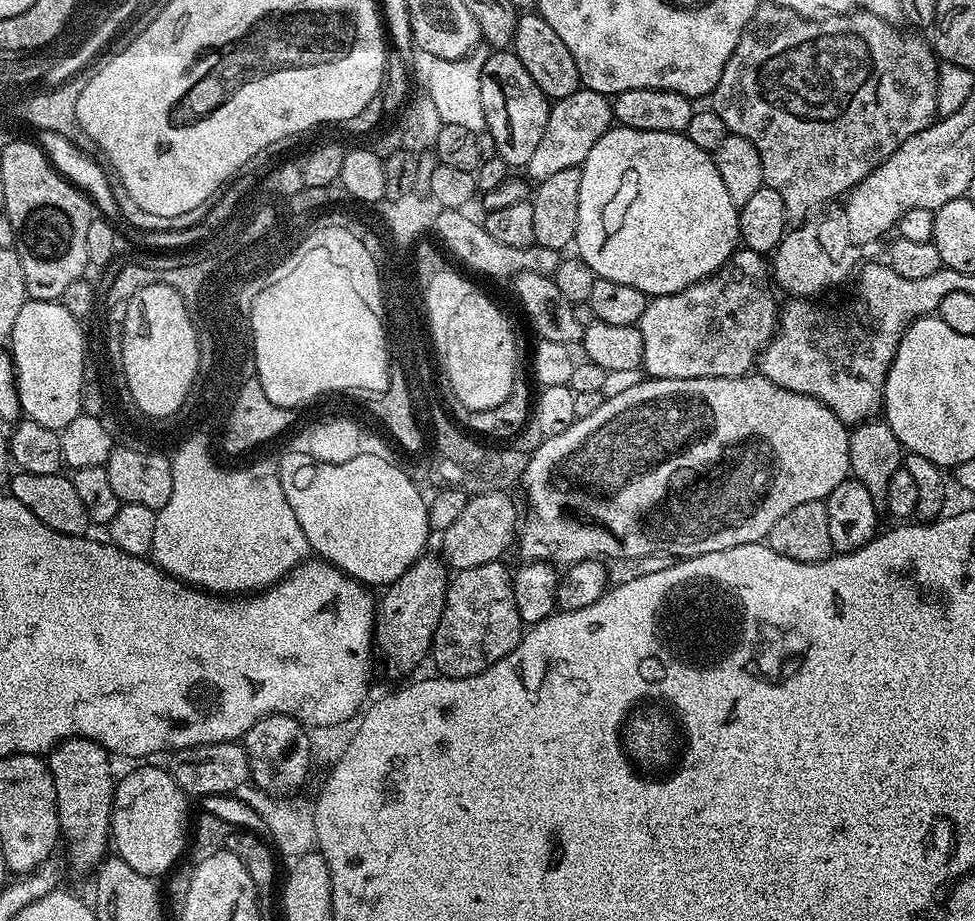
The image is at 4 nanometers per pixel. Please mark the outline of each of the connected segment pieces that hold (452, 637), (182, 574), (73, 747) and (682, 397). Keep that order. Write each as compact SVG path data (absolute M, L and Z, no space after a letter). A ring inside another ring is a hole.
M497 562L495 564L483 564L477 568L471 568L470 570L464 570L462 572L456 572L448 581L448 593L446 594L446 602L444 603L444 609L442 610L442 618L438 622L438 630L434 634L432 639L432 651L430 653L431 663L436 663L436 668L441 677L451 678L454 680L464 680L467 676L476 676L479 672L484 672L488 668L492 668L502 658L513 655L520 647L520 638L522 635L522 625L520 622L520 615L516 609L516 603L514 602L514 590L512 589L513 573L507 572L503 568L503 563Z
M202 441L190 443L180 452L176 460L176 490L170 492L170 502L156 513L156 525L154 526L154 546L150 553L150 559L157 568L160 568L168 576L180 580L183 584L189 584L193 588L203 590L208 594L219 594L224 598L236 598L241 594L260 594L265 589L279 584L286 576L296 572L309 559L310 549L306 534L302 534L302 526L298 526L298 518L294 518L294 510L290 510L290 502L286 502L286 494L282 494L282 482L280 473L276 468L257 468L256 471L243 472L240 475L225 475L216 471L212 463L209 463L206 449Z
M83 738L66 740L46 756L56 791L56 813L60 819L62 840L65 845L68 843L66 860L80 872L91 873L98 869L110 848L114 791L111 762L110 754L102 745Z
M749 374L747 376L735 376L734 378L690 378L689 380L653 380L649 379L648 384L636 384L633 388L628 388L625 392L620 392L617 396L608 396L602 406L598 406L598 410L594 410L594 414L589 416L580 416L575 424L572 424L566 430L562 430L562 434L557 436L549 436L541 439L540 445L528 456L529 465L526 466L524 476L519 480L519 487L524 487L524 508L522 504L522 515L518 520L518 535L514 541L515 551L520 551L520 560L524 562L543 562L551 566L571 566L574 564L583 564L585 562L609 562L608 560L644 560L647 556L676 556L672 558L687 558L689 556L705 556L706 554L714 554L715 552L725 552L734 546L746 546L747 544L758 544L767 541L770 530L774 530L774 522L778 522L778 518L790 514L790 510L794 510L794 506L802 506L806 502L818 502L819 500L827 500L829 494L834 490L834 486L838 486L842 481L849 479L850 476L850 450L848 449L849 431L846 426L841 423L839 418L824 404L809 398L794 394L793 392L782 390L771 384L764 376L759 374ZM636 436L644 436L640 440L640 444L636 441Z

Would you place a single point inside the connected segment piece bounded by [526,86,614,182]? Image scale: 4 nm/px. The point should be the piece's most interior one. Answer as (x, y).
(573, 124)

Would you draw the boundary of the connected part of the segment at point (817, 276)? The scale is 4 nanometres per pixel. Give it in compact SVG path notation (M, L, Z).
M832 220L812 223L793 227L785 232L784 241L777 246L770 260L770 272L775 283L777 280L792 298L816 298L819 292L842 283L848 276L848 267L852 264L853 249L842 235L841 225L839 223L836 225Z

